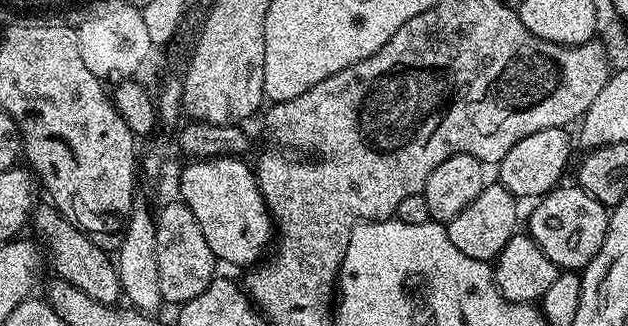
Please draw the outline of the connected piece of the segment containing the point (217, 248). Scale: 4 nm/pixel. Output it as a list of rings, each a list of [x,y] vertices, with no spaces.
[[[241,156],[190,161],[190,166],[181,174],[179,198],[199,222],[200,231],[203,232],[203,237],[207,240],[207,245],[211,248],[215,258],[222,263],[225,261],[233,266],[249,268],[262,261],[263,255],[270,249],[275,238],[275,227],[273,219],[269,216],[269,209],[265,207],[265,201],[257,187],[257,175],[251,169],[250,163],[248,166],[244,161],[246,159]]]

